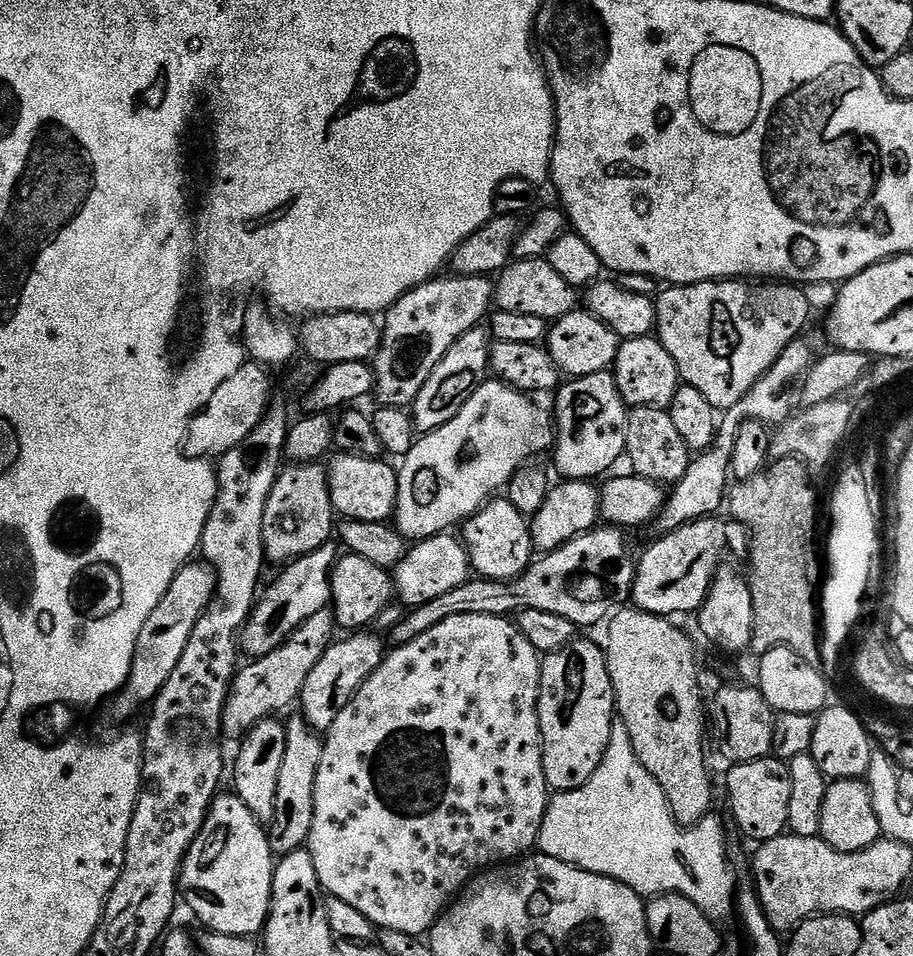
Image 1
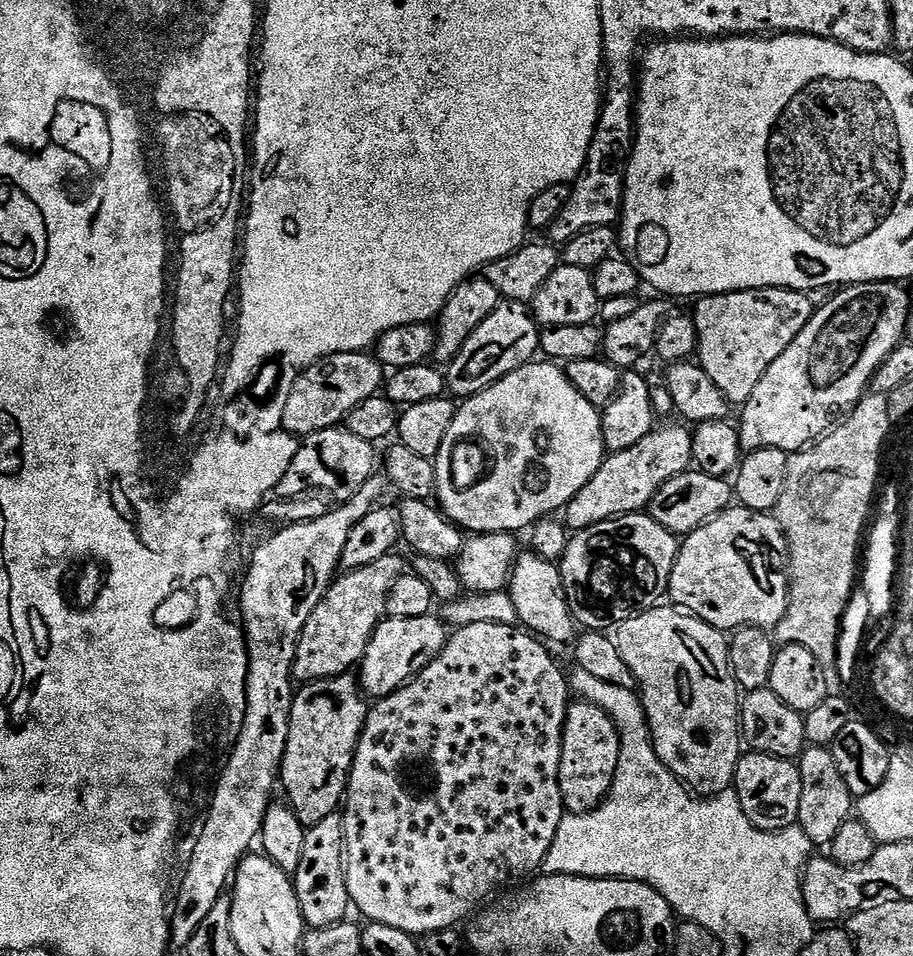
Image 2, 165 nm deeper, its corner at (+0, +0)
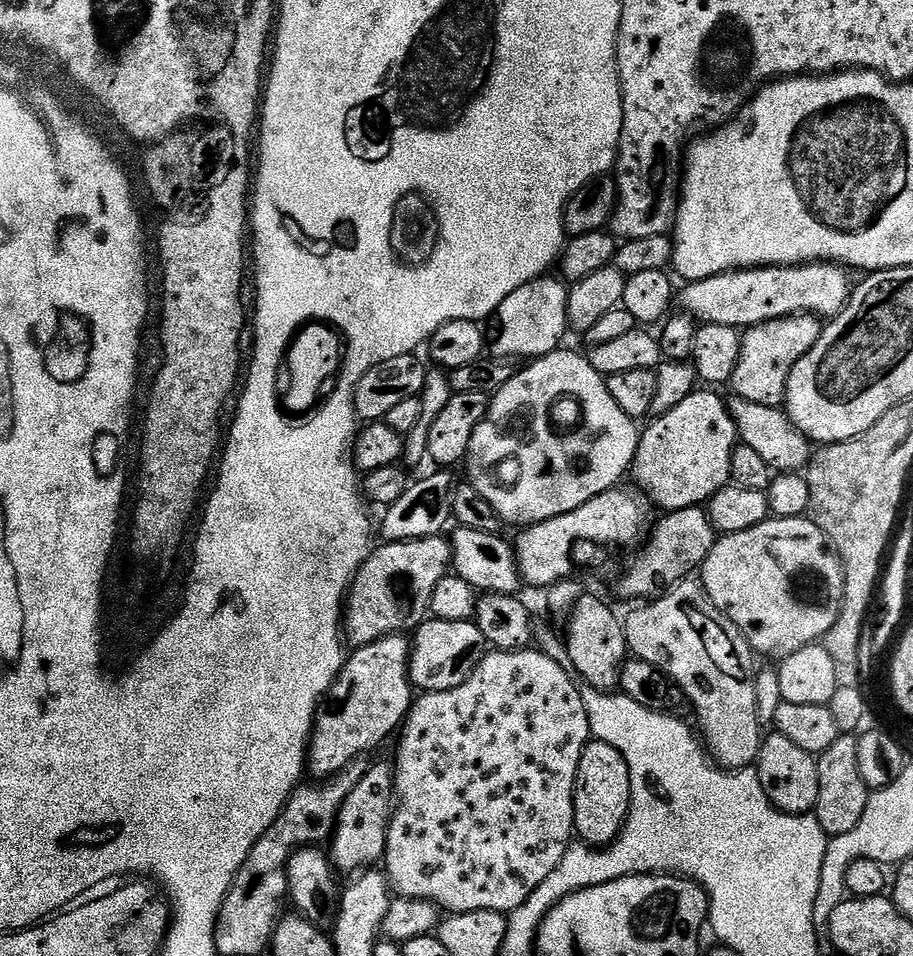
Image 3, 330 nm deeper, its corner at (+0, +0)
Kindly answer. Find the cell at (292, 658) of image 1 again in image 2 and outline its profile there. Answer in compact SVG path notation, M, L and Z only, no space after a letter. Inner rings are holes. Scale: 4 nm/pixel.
M397 554L378 558L378 562L354 568L337 575L326 590L322 602L306 622L296 647L292 674L297 681L325 680L351 673L370 646L370 638L385 619L388 595L399 576L405 575L404 560ZM345 575L345 576L344 576Z

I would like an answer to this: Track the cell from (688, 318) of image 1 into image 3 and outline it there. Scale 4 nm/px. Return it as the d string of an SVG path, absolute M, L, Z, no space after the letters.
M811 314L784 316L747 329L740 341L740 357L730 381L731 391L746 402L780 408L794 366L818 342L823 329L821 317Z

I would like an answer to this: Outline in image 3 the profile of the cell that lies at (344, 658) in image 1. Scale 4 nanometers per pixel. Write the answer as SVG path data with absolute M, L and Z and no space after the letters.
M435 618L425 619L415 629L412 644L410 675L412 683L421 693L445 692L462 686L486 655L486 641L482 630L472 620L446 622Z

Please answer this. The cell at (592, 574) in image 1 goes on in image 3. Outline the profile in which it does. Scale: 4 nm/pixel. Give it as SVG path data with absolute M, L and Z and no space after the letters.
M703 507L683 508L667 513L660 525L651 529L644 553L636 560L636 565L620 580L620 592L628 600L639 596L655 598L665 590L689 579L703 568L710 550L714 550L718 533Z

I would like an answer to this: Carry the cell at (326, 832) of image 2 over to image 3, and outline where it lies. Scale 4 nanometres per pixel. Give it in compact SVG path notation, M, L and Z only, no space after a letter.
M391 763L369 767L346 798L330 837L330 859L337 873L359 873L379 865L388 845L388 824L394 811L394 768Z

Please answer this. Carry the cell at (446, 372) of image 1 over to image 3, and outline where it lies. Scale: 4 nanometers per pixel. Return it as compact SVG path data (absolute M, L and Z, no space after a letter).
M541 278L531 280L526 286L518 286L514 294L510 294L496 315L498 336L492 348L497 357L514 356L517 358L539 358L557 351L561 347L560 339L568 326L568 290L569 285L563 279L548 280Z

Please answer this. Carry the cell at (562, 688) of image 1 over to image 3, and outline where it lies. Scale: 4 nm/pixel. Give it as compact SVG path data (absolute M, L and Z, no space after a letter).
M593 739L586 746L578 768L574 794L575 835L593 848L603 848L613 844L620 837L620 832L625 822L628 821L628 811L631 805L632 787L630 786L628 757L604 740Z

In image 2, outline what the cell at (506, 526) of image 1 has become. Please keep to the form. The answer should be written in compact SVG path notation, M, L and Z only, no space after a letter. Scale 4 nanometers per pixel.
M528 550L519 555L512 578L508 581L506 596L512 599L512 608L521 625L535 634L541 641L553 640L556 644L571 645L578 636L578 625L566 598L559 567L551 560L544 560L535 552Z

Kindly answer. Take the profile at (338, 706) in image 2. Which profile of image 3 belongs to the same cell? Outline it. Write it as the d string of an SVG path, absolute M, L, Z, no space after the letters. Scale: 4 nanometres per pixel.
M397 634L384 636L369 644L361 644L356 652L345 661L344 668L340 671L339 687L344 687L348 693L344 701L337 708L325 707L316 717L316 724L312 727L312 739L308 741L308 758L306 768L313 772L316 778L331 778L352 767L367 752L372 752L388 735L395 733L403 725L412 709L414 699L414 685L410 675L410 661L412 658L412 644L407 635Z

